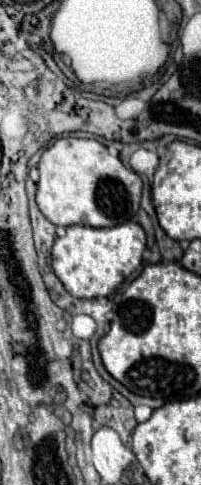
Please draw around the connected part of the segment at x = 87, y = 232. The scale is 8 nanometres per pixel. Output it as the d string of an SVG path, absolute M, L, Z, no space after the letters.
M134 221L104 229L70 225L66 227L66 235L58 237L52 247L52 267L70 295L80 299L108 297L126 277L130 277L142 265L144 249L146 233Z

